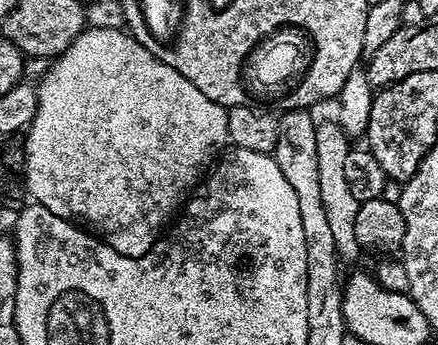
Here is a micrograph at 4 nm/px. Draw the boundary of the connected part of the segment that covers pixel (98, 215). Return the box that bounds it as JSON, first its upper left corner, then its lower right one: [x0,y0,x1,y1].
[21,27,227,255]

